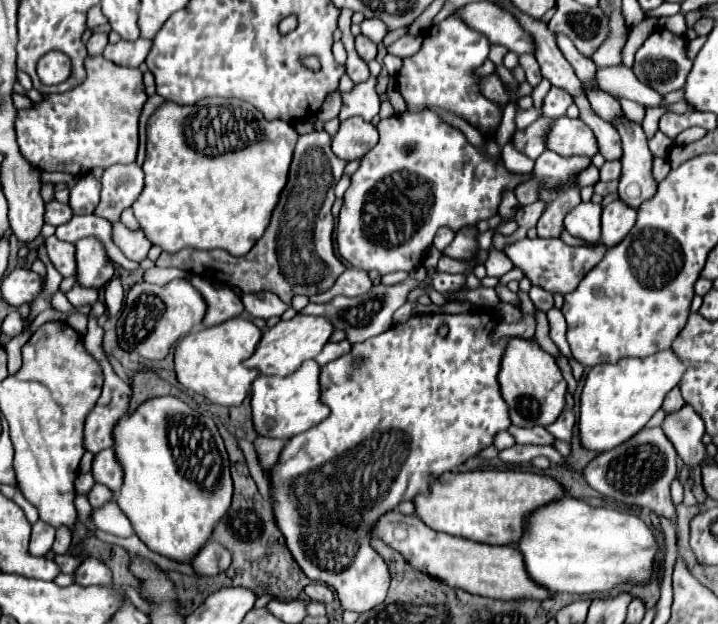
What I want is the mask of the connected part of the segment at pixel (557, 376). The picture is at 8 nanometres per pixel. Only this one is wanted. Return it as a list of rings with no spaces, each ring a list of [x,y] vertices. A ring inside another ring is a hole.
[[[510,337],[502,355],[500,371],[498,371],[500,393],[510,409],[510,419],[518,427],[534,427],[534,425],[550,425],[560,415],[564,407],[566,381],[550,353],[546,353],[536,341],[526,337]]]

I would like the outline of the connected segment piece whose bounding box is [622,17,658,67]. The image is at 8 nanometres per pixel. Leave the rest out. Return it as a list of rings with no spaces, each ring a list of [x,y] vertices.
[[[644,17],[644,21],[640,21],[636,27],[630,29],[628,41],[626,41],[624,49],[622,49],[622,61],[624,61],[626,67],[632,67],[634,53],[646,41],[646,37],[656,29],[656,25],[658,25],[658,19],[656,17]]]

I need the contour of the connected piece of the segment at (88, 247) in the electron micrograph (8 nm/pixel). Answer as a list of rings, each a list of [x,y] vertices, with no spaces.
[[[84,237],[76,243],[76,261],[78,283],[84,287],[104,287],[114,277],[116,267],[96,237]]]

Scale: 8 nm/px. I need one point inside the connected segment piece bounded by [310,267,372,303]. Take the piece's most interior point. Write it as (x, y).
(353, 282)

